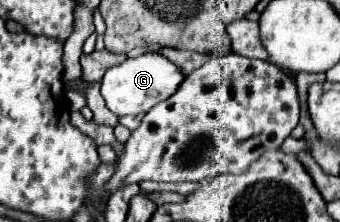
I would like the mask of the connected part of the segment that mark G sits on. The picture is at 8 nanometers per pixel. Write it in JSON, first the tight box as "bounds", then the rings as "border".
{"bounds":[102,54,182,116],"border":[[[144,54],[138,58],[128,58],[126,62],[110,68],[102,80],[102,96],[106,100],[106,106],[116,116],[136,116],[146,114],[158,102],[170,98],[178,90],[182,80],[182,70],[176,64],[168,62],[168,58],[164,58],[162,54]]]}

